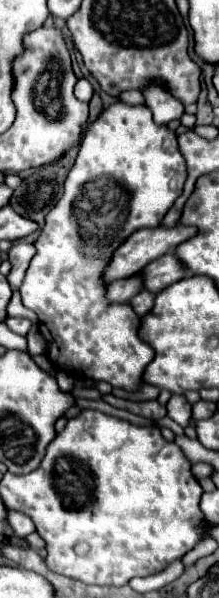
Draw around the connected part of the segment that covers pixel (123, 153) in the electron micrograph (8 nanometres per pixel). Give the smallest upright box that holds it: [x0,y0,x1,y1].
[20,101,186,391]

